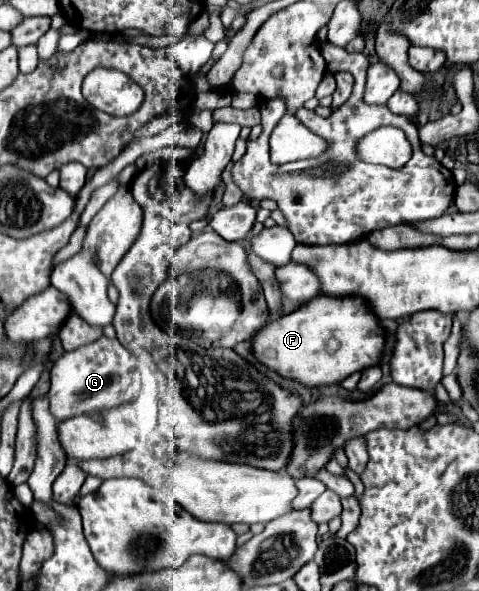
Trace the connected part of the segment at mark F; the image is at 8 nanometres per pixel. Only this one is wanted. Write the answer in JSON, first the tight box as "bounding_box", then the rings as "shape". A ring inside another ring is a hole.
{"bounding_box":[251,294,385,388],"shape":[[[319,294],[299,306],[295,312],[271,320],[259,332],[255,332],[251,338],[253,356],[281,378],[291,378],[301,386],[315,388],[339,384],[353,372],[379,364],[383,352],[385,334],[377,318],[363,308],[365,304],[359,298],[329,298]],[[329,338],[339,342],[335,352],[327,352],[325,348]]]}

